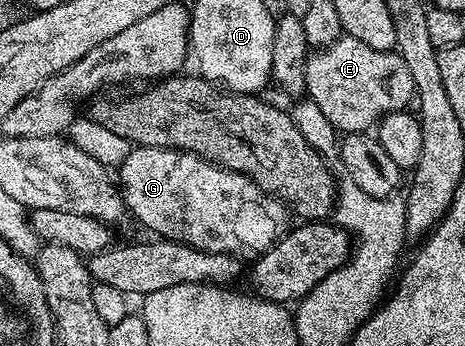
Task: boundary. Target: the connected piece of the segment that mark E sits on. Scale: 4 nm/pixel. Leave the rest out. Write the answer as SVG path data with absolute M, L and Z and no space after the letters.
M348 36L310 53L305 61L305 94L308 101L319 104L319 112L327 116L334 131L345 134L372 131L386 114L405 110L415 98L413 77L400 54L376 50Z

